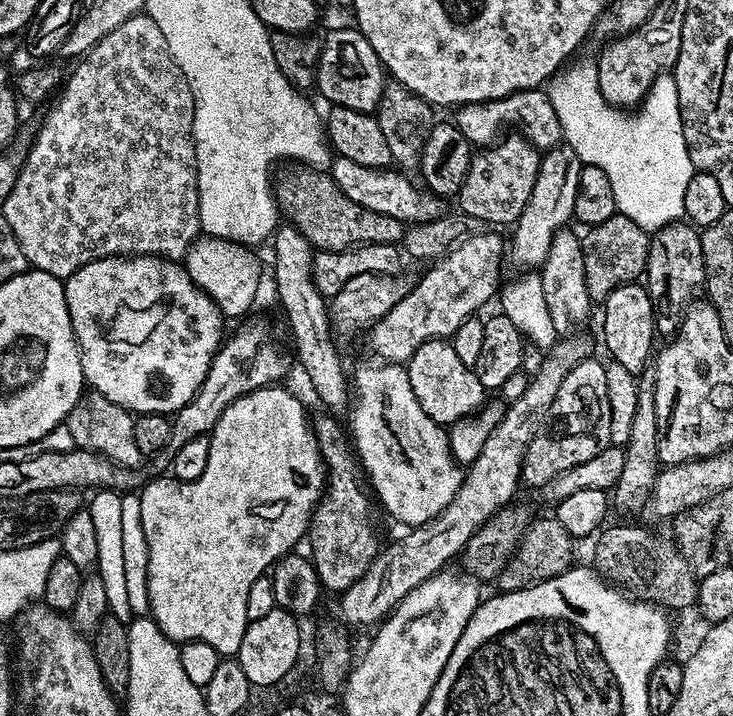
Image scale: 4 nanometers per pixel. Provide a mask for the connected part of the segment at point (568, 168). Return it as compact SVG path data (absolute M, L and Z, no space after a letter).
M561 142L555 148L547 149L540 157L538 178L534 178L534 190L530 190L530 202L517 218L512 232L512 244L507 249L506 256L516 270L536 270L541 267L550 254L550 242L554 242L557 232L565 227L567 220L573 219L574 198L578 198L578 178L582 178L584 164L576 149L566 142Z

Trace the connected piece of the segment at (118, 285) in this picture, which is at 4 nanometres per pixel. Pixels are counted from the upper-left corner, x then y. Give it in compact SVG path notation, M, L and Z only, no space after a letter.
M108 256L105 260L96 260L82 266L74 274L64 280L64 293L66 306L70 310L70 322L76 335L76 345L80 348L80 361L87 387L93 392L110 398L127 412L143 414L145 412L159 412L161 414L175 414L181 412L198 394L202 382L207 378L212 369L212 359L220 350L220 345L225 339L224 324L226 317L220 312L215 302L197 286L186 267L159 256Z

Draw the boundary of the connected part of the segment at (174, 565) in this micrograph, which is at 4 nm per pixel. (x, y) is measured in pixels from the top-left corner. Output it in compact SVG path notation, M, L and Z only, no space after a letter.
M256 386L252 391L246 393L242 398L238 398L234 402L230 402L230 406L226 406L226 410L222 414L222 418L218 418L218 422L211 430L210 442L210 462L206 462L206 470L202 470L202 478L197 480L177 480L175 478L167 478L168 480L160 480L164 478L152 478L152 480L143 485L139 489L138 495L140 498L140 505L142 506L142 530L146 530L146 544L150 550L150 566L148 567L148 589L150 590L150 616L151 619L156 621L156 624L162 630L162 634L166 634L166 638L177 642L187 642L189 640L201 640L206 642L210 646L214 646L214 650L219 652L221 657L232 658L235 657L236 651L242 646L242 634L246 634L248 629L248 615L246 614L246 597L250 595L250 585L255 582L260 576L265 575L271 569L272 565L277 560L281 560L289 552L293 551L297 547L296 543L305 539L308 531L308 524L312 520L312 512L315 510L317 504L320 503L320 498L324 494L326 487L326 469L324 466L324 459L320 457L320 447L316 441L316 433L312 430L312 420L308 412L304 409L304 404L295 396L292 392L287 392L284 388L276 388L280 386Z

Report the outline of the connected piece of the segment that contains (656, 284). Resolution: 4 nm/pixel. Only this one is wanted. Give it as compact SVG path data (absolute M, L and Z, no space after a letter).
M677 222L655 229L650 237L646 287L652 299L657 333L671 338L680 329L680 317L684 311L697 299L696 291L699 288L701 291L706 284L700 232L687 222Z

